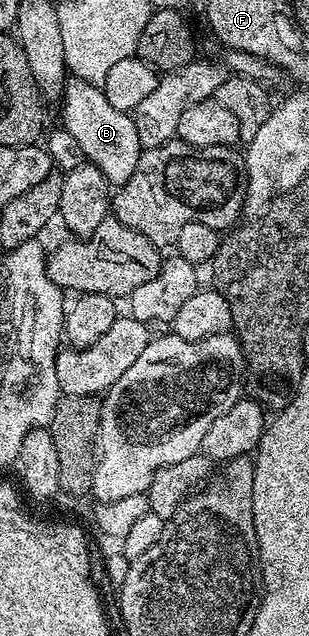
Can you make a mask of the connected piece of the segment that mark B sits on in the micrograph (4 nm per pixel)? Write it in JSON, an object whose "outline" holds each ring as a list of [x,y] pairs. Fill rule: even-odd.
{"outline":[[[77,79],[65,83],[60,106],[60,116],[64,119],[61,120],[62,126],[78,141],[78,146],[82,146],[82,153],[90,163],[102,170],[109,185],[121,186],[127,183],[138,166],[142,151],[135,119],[129,113],[114,110],[99,87]]]}

